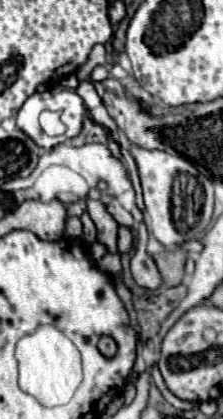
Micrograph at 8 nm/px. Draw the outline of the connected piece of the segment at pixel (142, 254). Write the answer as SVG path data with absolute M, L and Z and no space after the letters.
M140 221L136 225L136 231L138 231L138 243L136 243L134 257L130 261L134 281L144 289L158 289L162 285L162 277L160 277L160 271L158 271L154 259L146 253L146 243L150 237L146 223Z

